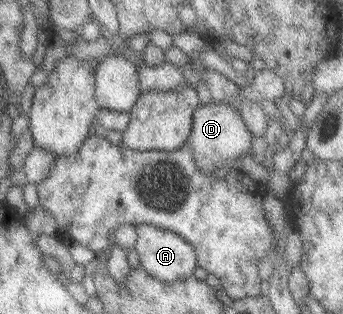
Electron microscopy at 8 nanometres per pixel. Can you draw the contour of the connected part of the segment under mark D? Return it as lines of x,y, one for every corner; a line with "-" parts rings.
211,101
208,105
199,105
191,115
191,128
187,137
187,147
191,158
194,159
195,168
204,176
213,175
215,169
227,167
232,159
251,149
252,137
238,111
234,111
225,102
216,105

